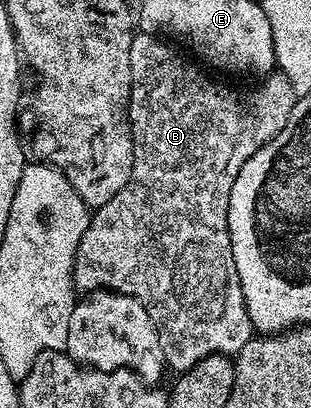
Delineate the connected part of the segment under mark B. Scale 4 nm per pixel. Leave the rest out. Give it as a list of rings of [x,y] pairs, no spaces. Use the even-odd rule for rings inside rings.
[[[148,33],[134,34],[131,41],[131,77],[133,88],[129,94],[129,128],[133,134],[133,168],[131,177],[107,205],[96,208],[92,212],[87,233],[83,233],[83,241],[79,241],[79,249],[73,262],[73,290],[77,293],[94,291],[118,291],[124,295],[135,297],[147,309],[155,329],[159,333],[159,345],[163,345],[163,357],[174,372],[180,373],[191,369],[203,357],[212,355],[228,355],[236,357],[239,349],[254,338],[253,322],[247,313],[247,305],[243,297],[243,285],[239,285],[239,273],[235,269],[235,257],[231,253],[231,237],[227,225],[227,209],[231,201],[231,185],[235,185],[235,177],[239,177],[239,169],[247,161],[247,157],[255,154],[267,141],[271,141],[287,125],[287,117],[291,117],[291,109],[295,96],[291,89],[291,81],[280,73],[269,73],[260,80],[258,87],[253,87],[244,95],[233,87],[224,87],[213,79],[208,79],[193,63],[188,63],[164,38]]]

